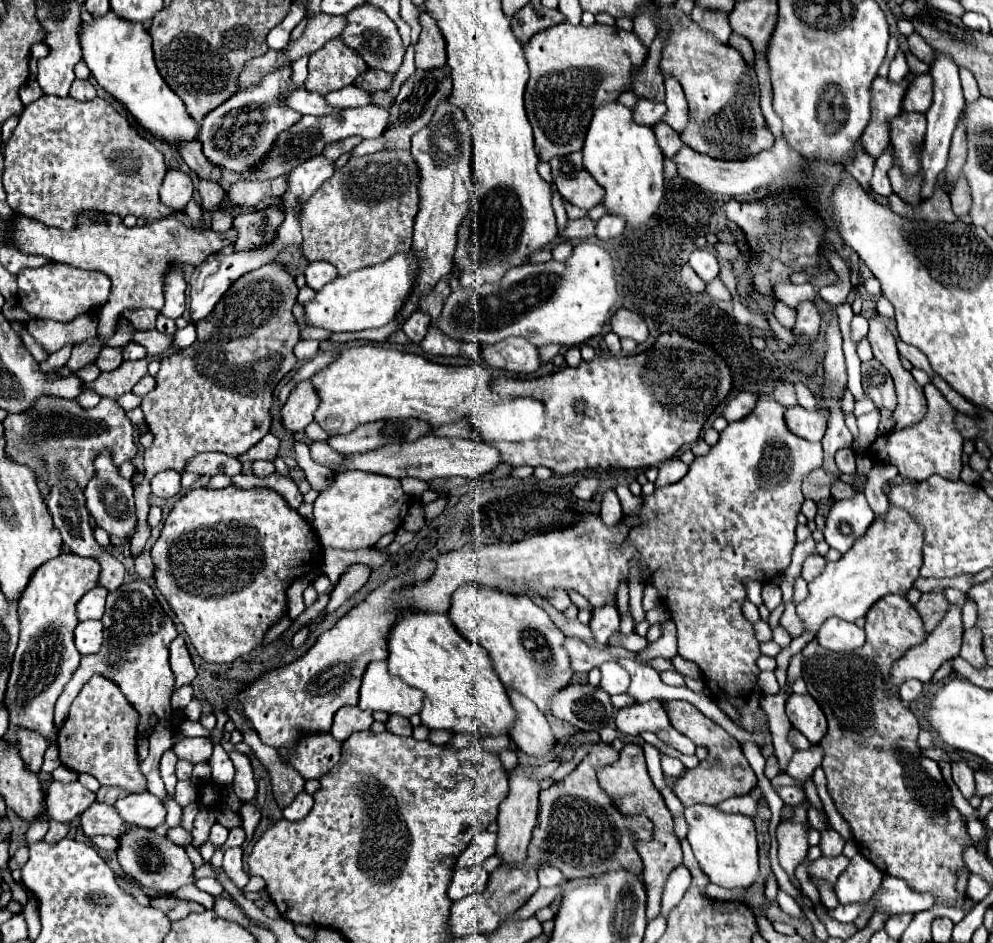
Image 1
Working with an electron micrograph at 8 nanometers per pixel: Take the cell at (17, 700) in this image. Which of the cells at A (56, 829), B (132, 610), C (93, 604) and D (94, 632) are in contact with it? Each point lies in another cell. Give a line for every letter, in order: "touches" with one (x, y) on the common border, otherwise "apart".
A: apart
B: touches (61, 693)
C: touches (81, 598)
D: touches (74, 640)

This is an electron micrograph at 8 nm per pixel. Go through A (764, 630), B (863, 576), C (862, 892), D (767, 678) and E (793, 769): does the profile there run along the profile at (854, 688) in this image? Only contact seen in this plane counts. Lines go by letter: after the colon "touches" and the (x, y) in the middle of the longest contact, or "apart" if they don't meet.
A: apart
B: touches (881, 598)
C: touches (871, 862)
D: apart
E: touches (822, 754)

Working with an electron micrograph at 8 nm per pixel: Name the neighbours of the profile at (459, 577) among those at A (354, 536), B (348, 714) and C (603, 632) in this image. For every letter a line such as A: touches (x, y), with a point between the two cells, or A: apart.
A: apart
B: touches (335, 713)
C: touches (604, 604)

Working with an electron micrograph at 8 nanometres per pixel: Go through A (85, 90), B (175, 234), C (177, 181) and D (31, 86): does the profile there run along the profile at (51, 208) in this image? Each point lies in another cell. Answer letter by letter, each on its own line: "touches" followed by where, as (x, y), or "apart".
A: touches (81, 100)
B: touches (76, 218)
C: touches (159, 195)
D: touches (33, 102)

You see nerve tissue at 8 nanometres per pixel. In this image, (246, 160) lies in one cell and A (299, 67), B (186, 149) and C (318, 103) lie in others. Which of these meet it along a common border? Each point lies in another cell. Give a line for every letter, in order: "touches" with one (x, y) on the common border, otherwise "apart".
A: touches (290, 77)
B: touches (203, 153)
C: touches (289, 107)

